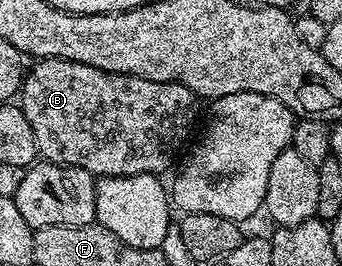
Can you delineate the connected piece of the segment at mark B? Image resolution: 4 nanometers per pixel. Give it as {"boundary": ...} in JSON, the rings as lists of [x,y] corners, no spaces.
{"boundary":[[[44,57],[32,65],[35,66],[26,70],[17,94],[17,104],[23,110],[25,119],[29,119],[29,127],[33,127],[33,139],[37,143],[39,157],[44,161],[84,169],[96,179],[146,173],[162,175],[174,163],[179,148],[186,143],[195,125],[197,98],[184,85],[110,73],[85,63],[56,57]]]}

